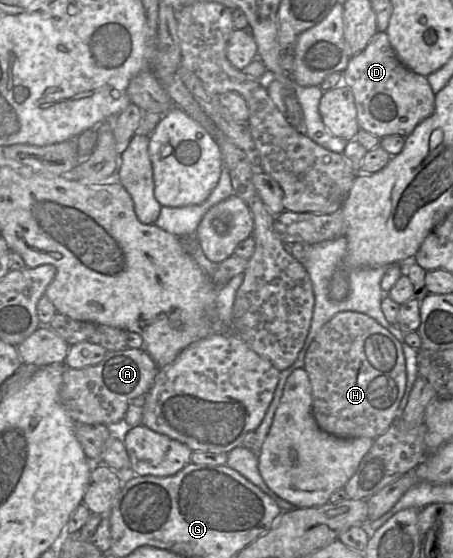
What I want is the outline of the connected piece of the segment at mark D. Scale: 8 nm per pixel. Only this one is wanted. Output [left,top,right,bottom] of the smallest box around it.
[342,31,435,138]

